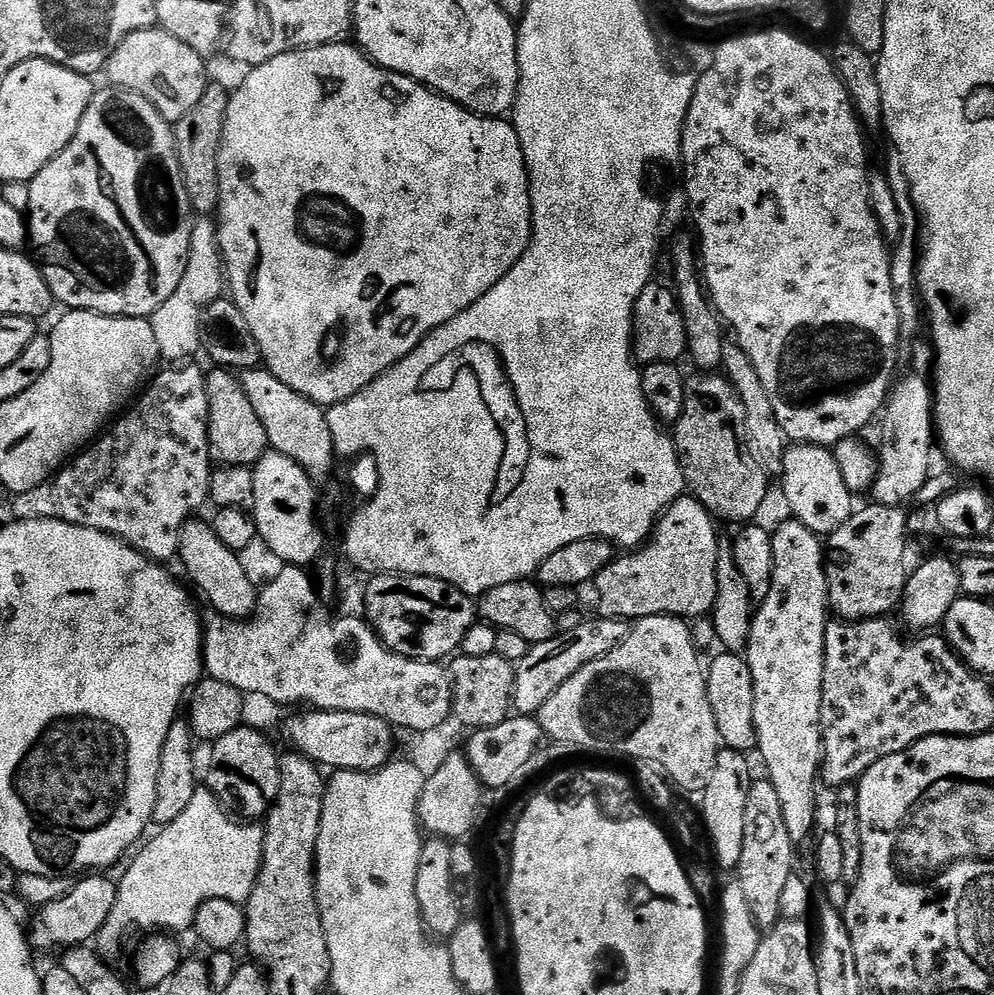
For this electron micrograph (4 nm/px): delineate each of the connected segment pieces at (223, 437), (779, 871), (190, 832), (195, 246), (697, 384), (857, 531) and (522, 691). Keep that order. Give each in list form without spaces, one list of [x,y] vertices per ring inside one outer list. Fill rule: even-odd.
[[[212,370],[206,376],[206,398],[208,399],[208,444],[210,454],[217,465],[225,468],[254,466],[269,451],[266,426],[262,426],[246,390],[242,390],[239,379],[228,370]]]
[[[766,778],[753,779],[750,798],[746,798],[746,826],[742,826],[742,858],[738,858],[736,863],[734,881],[742,888],[750,914],[761,930],[773,928],[781,920],[782,889],[797,871],[796,852],[798,845],[790,838],[790,830],[786,830],[786,822],[782,819],[782,802],[778,799],[778,790],[774,790],[774,786]]]
[[[203,786],[197,787],[185,812],[174,818],[174,822],[163,825],[157,831],[160,833],[131,857],[132,865],[116,885],[114,910],[110,910],[110,918],[106,918],[106,926],[102,926],[98,937],[99,951],[105,957],[112,958],[119,950],[124,928],[169,928],[172,932],[184,932],[192,928],[198,906],[210,898],[226,898],[235,904],[247,905],[264,862],[264,829],[259,823],[241,823],[239,819],[231,818],[236,819],[229,815],[213,792]]]
[[[208,218],[197,219],[192,226],[186,274],[182,274],[178,290],[174,290],[174,294],[170,294],[170,298],[166,298],[166,302],[162,302],[162,306],[158,306],[156,313],[150,317],[161,361],[188,362],[195,357],[192,355],[196,351],[201,351],[200,327],[204,308],[210,306],[210,302],[221,299],[225,292],[226,269],[220,254],[217,225]]]
[[[695,375],[685,379],[684,413],[674,424],[676,453],[687,491],[721,521],[733,520],[736,526],[755,521],[768,496],[770,476],[748,453],[746,406],[727,376]]]
[[[875,502],[869,503],[870,506],[861,510],[853,511],[851,518],[842,526],[838,526],[838,530],[834,530],[826,540],[826,571],[828,574],[828,602],[831,611],[835,613],[841,620],[871,620],[881,619],[887,617],[890,611],[894,612],[898,607],[900,601],[903,599],[905,582],[907,582],[910,575],[908,565],[906,566],[906,540],[908,540],[908,533],[906,531],[907,511],[896,505],[888,507],[885,504],[877,504]]]
[[[597,615],[596,620],[586,618],[575,630],[557,631],[550,642],[532,645],[530,654],[515,665],[516,677],[512,691],[513,709],[521,716],[536,716],[540,708],[548,701],[550,694],[566,682],[566,678],[574,678],[582,666],[610,654],[623,642],[630,631],[629,621],[614,616]]]

